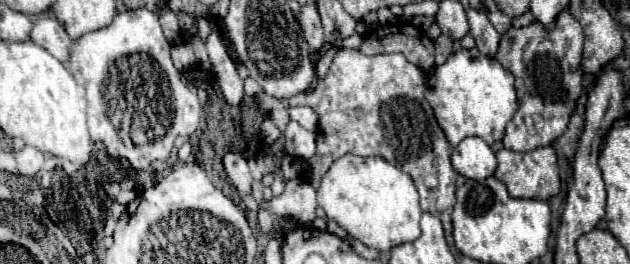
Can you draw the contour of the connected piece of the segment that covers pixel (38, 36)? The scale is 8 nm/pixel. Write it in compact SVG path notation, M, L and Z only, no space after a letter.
M38 17L32 29L32 41L46 51L50 51L56 59L60 59L66 67L70 61L70 43L72 39L64 31L64 27L54 17Z

